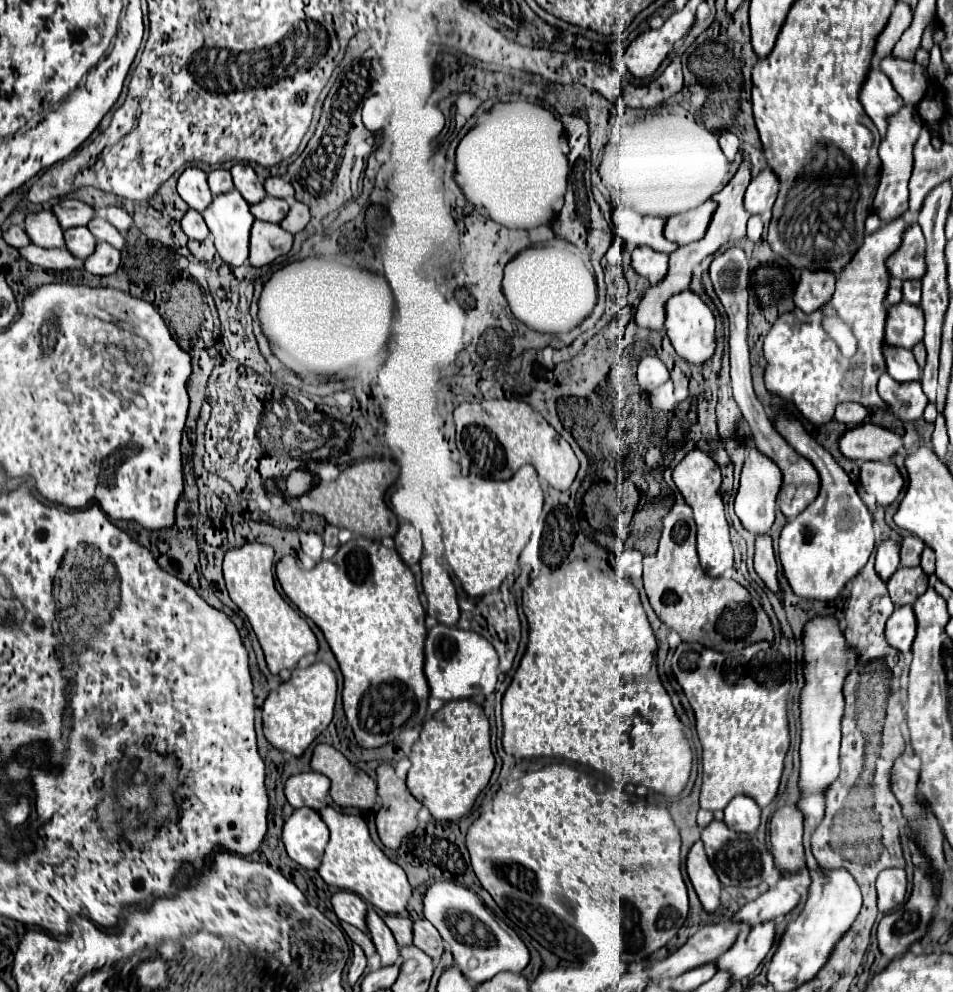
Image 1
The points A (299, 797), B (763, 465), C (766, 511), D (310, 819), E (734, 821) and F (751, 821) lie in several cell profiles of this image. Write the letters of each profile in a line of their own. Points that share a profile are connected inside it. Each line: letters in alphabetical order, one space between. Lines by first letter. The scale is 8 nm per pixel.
A
B C
D
E F

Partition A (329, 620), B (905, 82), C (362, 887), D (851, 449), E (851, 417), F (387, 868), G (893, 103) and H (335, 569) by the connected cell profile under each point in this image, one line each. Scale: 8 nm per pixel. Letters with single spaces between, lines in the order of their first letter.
A H
B
C F
D
E
G

